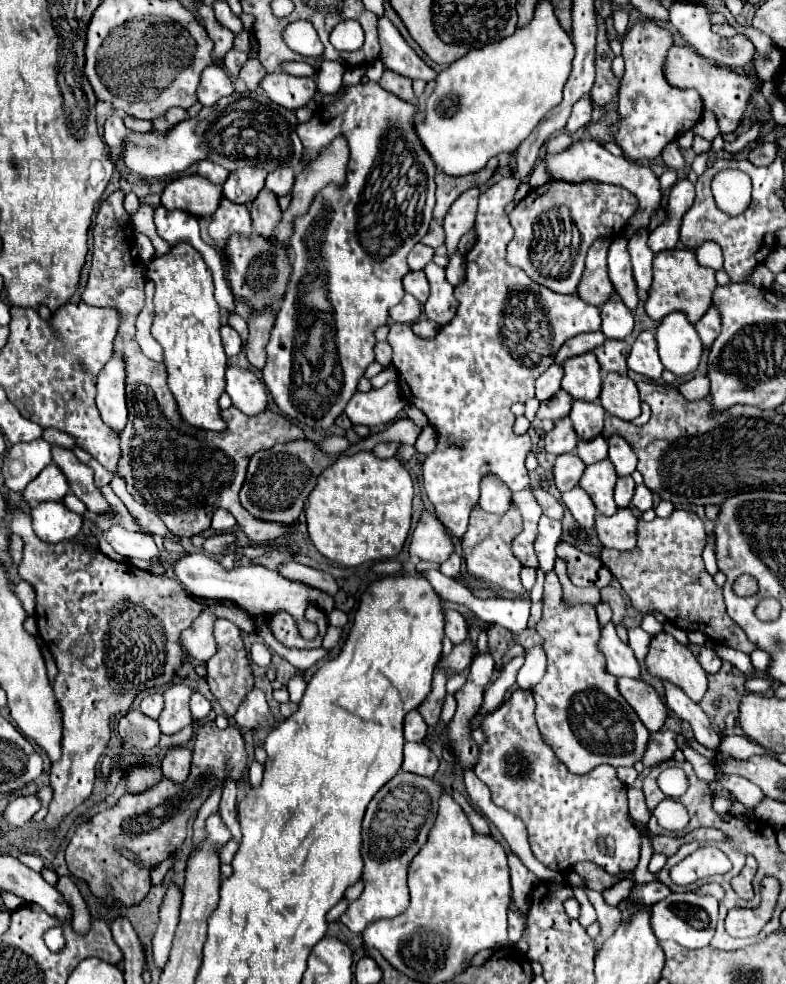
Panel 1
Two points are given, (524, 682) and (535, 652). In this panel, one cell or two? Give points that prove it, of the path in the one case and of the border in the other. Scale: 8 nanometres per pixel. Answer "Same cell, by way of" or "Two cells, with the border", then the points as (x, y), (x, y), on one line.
Same cell, by way of (535, 667)

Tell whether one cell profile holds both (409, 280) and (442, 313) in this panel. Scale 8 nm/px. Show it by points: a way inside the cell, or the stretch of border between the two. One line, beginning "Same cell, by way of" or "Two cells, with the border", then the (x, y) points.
Two cells, with the border (423, 306), (426, 304), (426, 301), (428, 300), (428, 297), (431, 293), (430, 284), (428, 278), (426, 277), (426, 274), (424, 273), (424, 270)

